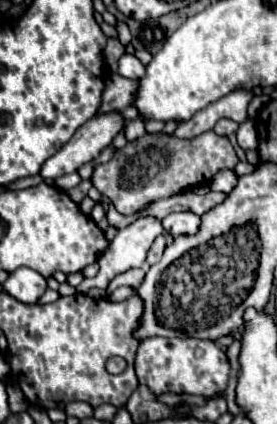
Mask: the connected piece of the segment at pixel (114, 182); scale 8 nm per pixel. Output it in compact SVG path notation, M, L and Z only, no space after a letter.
M214 131L198 135L192 141L176 139L174 135L146 135L130 141L126 147L114 153L112 161L102 163L94 169L94 187L108 195L112 205L122 215L134 215L146 205L184 193L192 187L206 185L222 169L234 169L238 157L226 137L218 137Z

